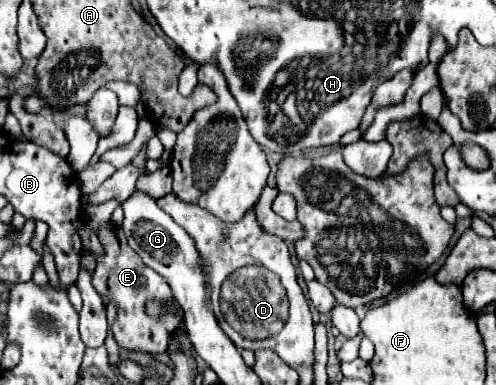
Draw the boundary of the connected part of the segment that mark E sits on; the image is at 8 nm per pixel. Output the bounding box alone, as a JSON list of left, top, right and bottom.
[93,223,181,355]

